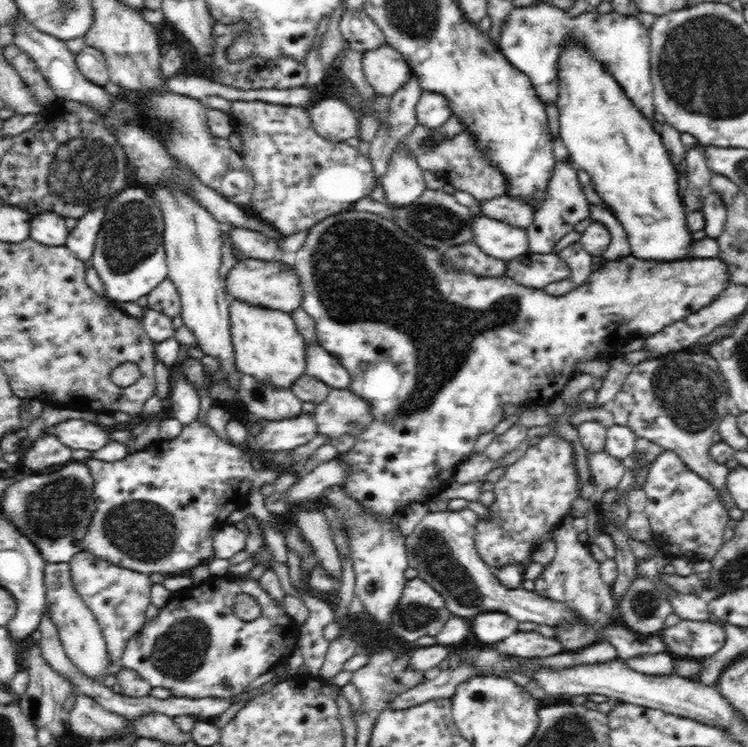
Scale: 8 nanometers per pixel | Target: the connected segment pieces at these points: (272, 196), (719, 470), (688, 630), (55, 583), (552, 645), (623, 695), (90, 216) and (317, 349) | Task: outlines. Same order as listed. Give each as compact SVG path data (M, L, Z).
M239 100L231 101L229 114L231 115L234 132L237 132L242 139L240 154L243 158L243 163L247 166L249 174L253 178L253 194L252 200L250 201L253 210L272 230L276 230L284 236L296 234L304 229L308 229L310 225L316 224L317 221L324 220L325 217L334 216L338 212L349 210L355 202L367 197L379 185L371 158L366 158L364 154L358 152L357 148L348 146L344 141L327 140L326 137L320 136L310 124L308 112L304 111L302 107L272 104L268 101L261 100Z
M681 351L647 358L632 366L620 391L602 406L612 412L616 425L628 426L637 437L678 453L688 468L710 479L721 490L725 488L729 469L712 460L710 446L720 420L731 406L730 394L718 370L699 358L690 359L688 352Z
M681 620L660 633L667 652L697 661L716 654L727 638L722 624L696 620Z
M48 563L45 567L45 585L47 588L47 613L58 629L60 642L68 658L84 673L85 678L93 682L102 682L109 661L106 641L94 613L80 599L72 584L72 575L68 563Z
M519 630L509 638L498 643L498 651L511 653L512 656L554 656L564 652L564 648L554 638L546 638L540 633L530 630Z
M619 657L608 660L604 664L580 664L572 668L548 668L540 672L532 672L532 678L544 688L546 696L570 694L574 696L602 694L618 701L646 708L664 708L664 712L675 713L676 716L700 716L700 720L732 720L732 712L728 712L728 704L720 700L716 686L708 686L702 681L672 675L642 674L632 670Z
M104 208L90 210L77 219L76 227L68 233L65 245L76 258L85 263L89 263L92 258L104 217Z
M307 344L305 352L306 372L331 388L348 389L350 384L349 370L328 354L321 345Z

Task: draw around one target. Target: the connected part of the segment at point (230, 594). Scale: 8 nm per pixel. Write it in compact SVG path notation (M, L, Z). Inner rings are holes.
M210 576L196 586L190 586L173 592L174 600L162 608L154 622L145 622L142 628L125 642L120 656L120 664L126 669L136 671L154 688L162 686L184 698L230 698L247 690L252 680L276 668L286 661L299 645L299 629L301 626L292 619L288 628L289 615L282 605L268 594L258 580L240 578L232 580L228 577ZM242 593L252 596L258 601L261 615L253 621L242 621L234 614L234 598Z

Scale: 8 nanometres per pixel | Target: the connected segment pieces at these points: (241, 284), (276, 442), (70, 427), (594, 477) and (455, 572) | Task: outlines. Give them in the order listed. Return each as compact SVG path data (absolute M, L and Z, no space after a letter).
M247 258L237 261L225 279L225 288L230 296L290 313L301 306L304 298L302 279L296 268L292 268L278 259Z
M302 413L288 420L270 420L262 428L260 438L254 439L255 448L294 450L317 434L317 424L310 413Z
M68 419L55 425L55 435L72 450L90 450L96 452L109 442L110 429L106 431L99 423L90 423L83 419Z
M605 450L589 452L588 466L591 472L591 482L595 485L595 492L591 499L600 502L603 494L616 489L626 473L625 462L614 458Z
M466 508L464 511L429 512L406 537L407 564L418 571L418 577L439 592L452 615L475 617L485 612L503 612L517 622L556 626L562 622L576 622L564 602L528 591L524 587L506 588L491 572L474 546L478 516Z

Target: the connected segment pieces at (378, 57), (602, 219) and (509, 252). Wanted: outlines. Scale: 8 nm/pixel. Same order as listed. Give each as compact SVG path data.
M388 44L364 53L362 66L367 82L376 93L394 94L411 80L411 68Z
M598 208L594 220L596 223L607 226L611 234L611 242L602 254L606 261L617 261L621 257L631 254L627 234L622 223L608 209Z
M487 216L474 217L471 229L472 242L490 256L509 261L529 255L529 240L525 229Z

